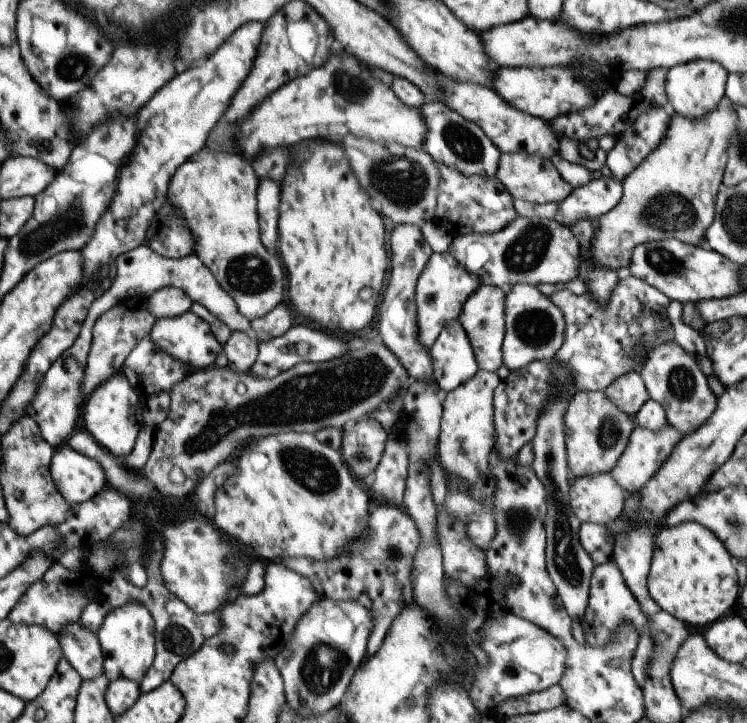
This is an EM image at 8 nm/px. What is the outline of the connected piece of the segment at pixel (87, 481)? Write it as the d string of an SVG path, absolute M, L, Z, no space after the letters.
M66 444L54 449L53 456L51 456L51 460L49 461L49 472L55 488L57 488L63 500L66 500L69 505L87 502L107 486L105 474L103 474L99 463L75 452Z

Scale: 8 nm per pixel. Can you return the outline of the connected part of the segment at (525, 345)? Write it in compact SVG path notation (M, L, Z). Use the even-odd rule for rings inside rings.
M517 283L504 294L504 327L501 358L510 371L533 361L550 360L563 344L565 320L561 310L533 285Z

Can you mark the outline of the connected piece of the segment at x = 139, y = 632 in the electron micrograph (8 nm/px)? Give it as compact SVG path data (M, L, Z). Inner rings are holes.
M140 602L123 604L107 612L96 635L102 654L102 673L108 681L126 678L137 683L143 678L153 662L155 637L153 619Z

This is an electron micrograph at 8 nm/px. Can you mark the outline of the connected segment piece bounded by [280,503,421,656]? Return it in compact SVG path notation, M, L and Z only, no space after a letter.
M372 503L367 513L367 532L351 540L341 556L325 558L319 562L309 558L283 558L280 563L295 574L305 576L320 598L335 602L362 601L372 618L365 651L365 656L371 656L383 642L393 618L403 610L403 606L412 602L411 570L419 542L419 532L407 512L397 506Z

